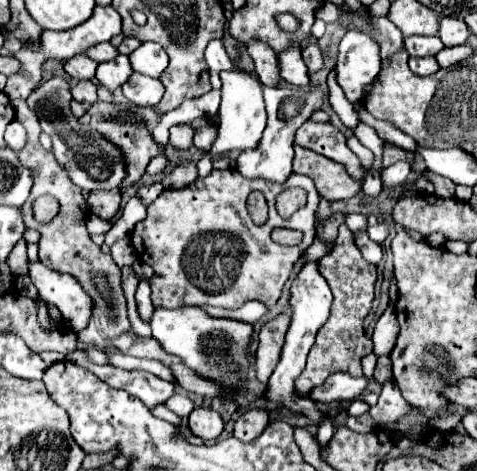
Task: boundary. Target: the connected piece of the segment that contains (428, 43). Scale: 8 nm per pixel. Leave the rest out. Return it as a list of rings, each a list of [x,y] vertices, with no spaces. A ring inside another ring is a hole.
[[[408,36],[404,38],[404,48],[410,56],[436,56],[444,44],[438,36]]]

